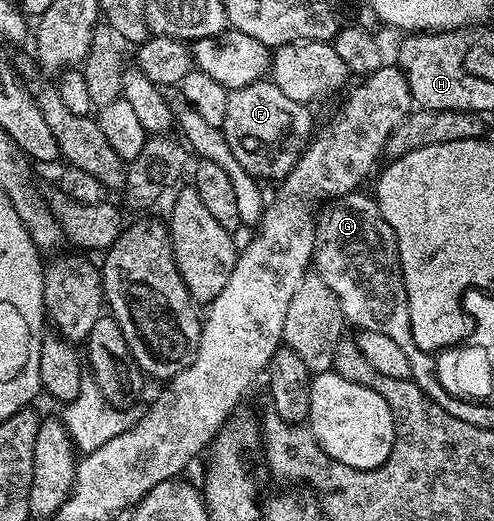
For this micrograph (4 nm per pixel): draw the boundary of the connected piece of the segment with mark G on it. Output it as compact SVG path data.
M361 194L342 195L340 199L334 199L320 208L315 219L311 263L316 274L321 276L321 280L337 296L337 304L341 307L346 324L354 323L361 331L378 331L395 341L395 345L409 349L413 347L409 324L409 298L401 272L397 238L391 225L387 225L383 213L377 208L376 198L369 196L368 199Z

